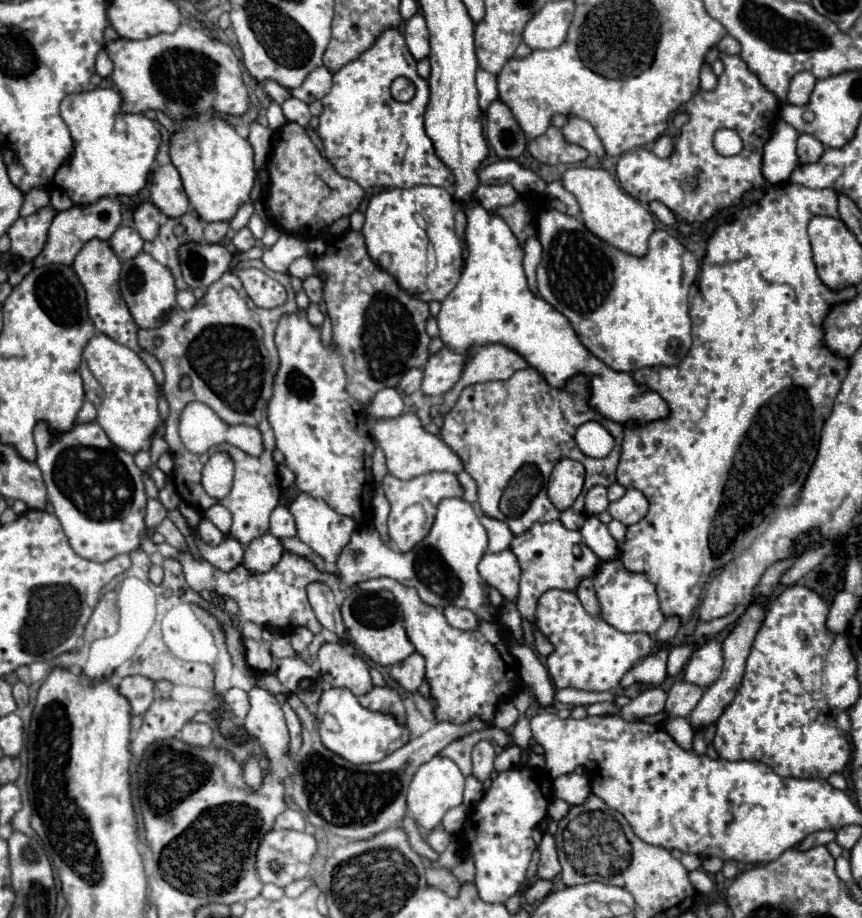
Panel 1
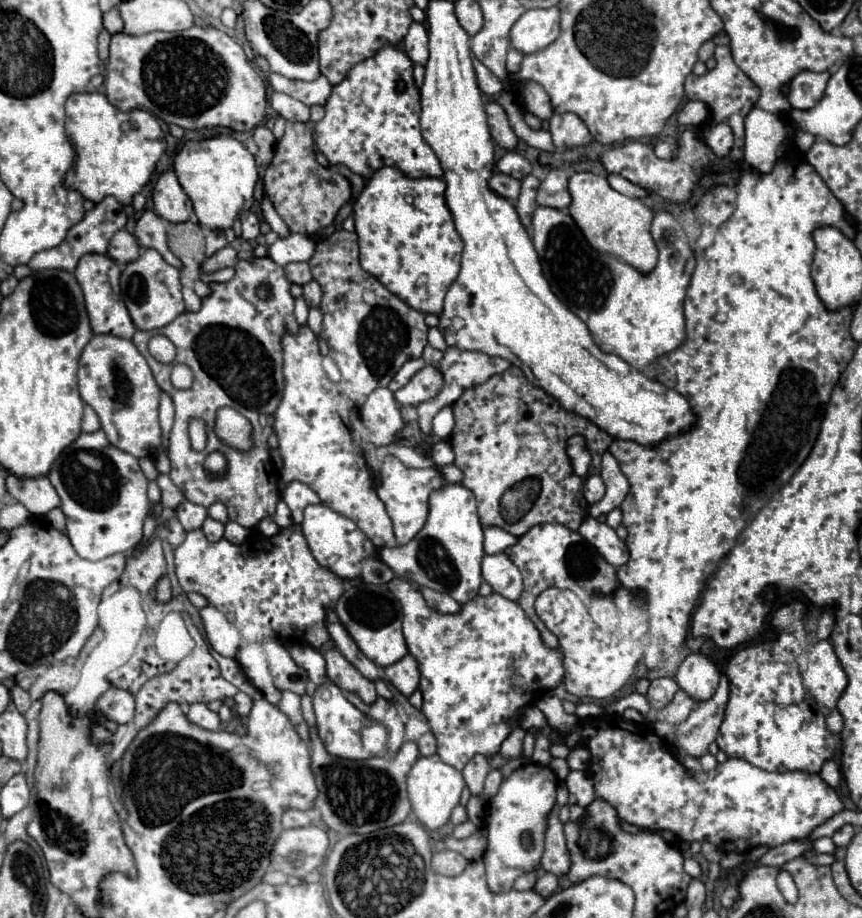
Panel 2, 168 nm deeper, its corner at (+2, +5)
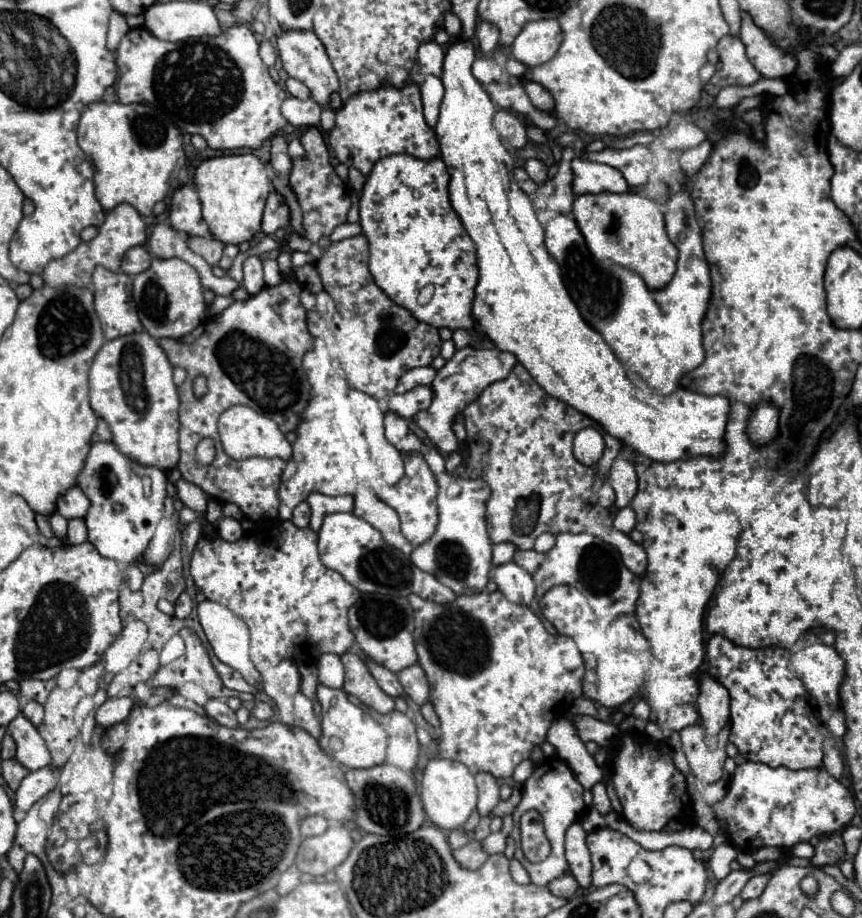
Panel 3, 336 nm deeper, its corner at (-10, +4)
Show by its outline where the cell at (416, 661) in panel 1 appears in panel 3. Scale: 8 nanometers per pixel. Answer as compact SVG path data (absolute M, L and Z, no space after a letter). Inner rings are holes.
M413 664L399 672L399 682L409 698L413 698L419 706L429 700L429 682L419 664Z

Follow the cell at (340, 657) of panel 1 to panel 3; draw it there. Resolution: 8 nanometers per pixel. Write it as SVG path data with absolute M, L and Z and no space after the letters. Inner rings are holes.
M345 652L341 656L341 660L343 660L343 666L345 666L345 678L347 678L343 690L347 694L357 696L365 706L369 706L369 708L373 708L373 710L377 710L381 714L391 712L393 706L395 706L393 698L387 696L377 686L371 672L367 672L365 662L357 654L351 654L351 652Z

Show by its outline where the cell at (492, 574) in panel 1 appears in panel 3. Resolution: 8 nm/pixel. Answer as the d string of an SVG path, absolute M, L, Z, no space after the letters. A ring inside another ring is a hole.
M507 562L493 568L493 580L507 600L515 604L529 604L535 596L535 582L531 574L515 562Z

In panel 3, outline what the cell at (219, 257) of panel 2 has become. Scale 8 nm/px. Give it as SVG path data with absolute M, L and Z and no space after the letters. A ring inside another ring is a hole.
M249 256L243 262L243 286L247 288L249 294L255 294L255 292L259 292L259 288L265 286L263 268L261 268L261 258L259 256Z

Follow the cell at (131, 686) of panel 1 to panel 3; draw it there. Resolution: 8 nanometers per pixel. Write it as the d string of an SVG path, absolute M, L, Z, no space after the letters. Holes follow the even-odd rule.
M119 696L107 698L105 704L101 704L101 706L97 708L97 714L95 714L97 724L99 724L99 726L121 724L121 722L125 722L125 720L129 718L133 706L135 706L135 700L129 698L129 696L123 696L123 698L119 698Z

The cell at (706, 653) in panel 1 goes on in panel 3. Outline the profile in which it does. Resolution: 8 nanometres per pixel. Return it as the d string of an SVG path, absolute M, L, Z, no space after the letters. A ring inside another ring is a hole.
M709 672L699 676L699 698L695 706L709 738L717 736L717 732L729 722L729 690Z

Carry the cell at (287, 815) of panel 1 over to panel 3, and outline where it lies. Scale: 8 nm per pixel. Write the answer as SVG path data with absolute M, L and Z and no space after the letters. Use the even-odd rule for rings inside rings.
M307 816L301 820L301 836L315 836L315 834L323 834L327 830L329 822L323 816Z

